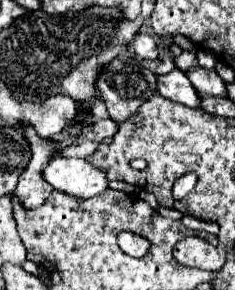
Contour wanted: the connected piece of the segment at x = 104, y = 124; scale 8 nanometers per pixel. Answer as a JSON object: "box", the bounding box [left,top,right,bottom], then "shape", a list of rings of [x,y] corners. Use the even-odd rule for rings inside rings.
{"box":[91,118,119,144],"shape":[[[109,118],[99,120],[99,122],[95,122],[95,124],[93,124],[93,130],[91,130],[91,140],[99,144],[103,138],[107,138],[107,136],[115,136],[117,128],[119,128],[119,126],[117,126],[117,124],[113,124]]]}

